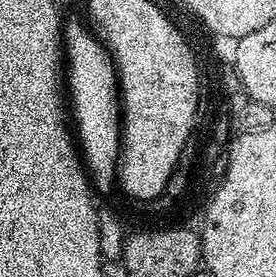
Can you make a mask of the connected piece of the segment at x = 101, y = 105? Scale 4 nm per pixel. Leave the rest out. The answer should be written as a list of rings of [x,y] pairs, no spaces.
[[[72,16],[68,19],[65,19],[65,22],[62,26],[62,52],[64,55],[64,60],[66,63],[66,70],[68,66],[68,86],[70,88],[70,94],[72,96],[72,106],[74,108],[74,118],[76,120],[76,126],[74,125],[76,131],[76,138],[80,147],[80,152],[82,155],[82,160],[85,164],[85,171],[89,176],[89,181],[92,188],[100,195],[108,195],[112,188],[115,189],[116,181],[118,178],[118,169],[119,169],[119,158],[120,151],[122,149],[122,104],[119,97],[119,74],[116,73],[115,62],[112,59],[112,53],[103,41],[85,24],[76,16]]]

